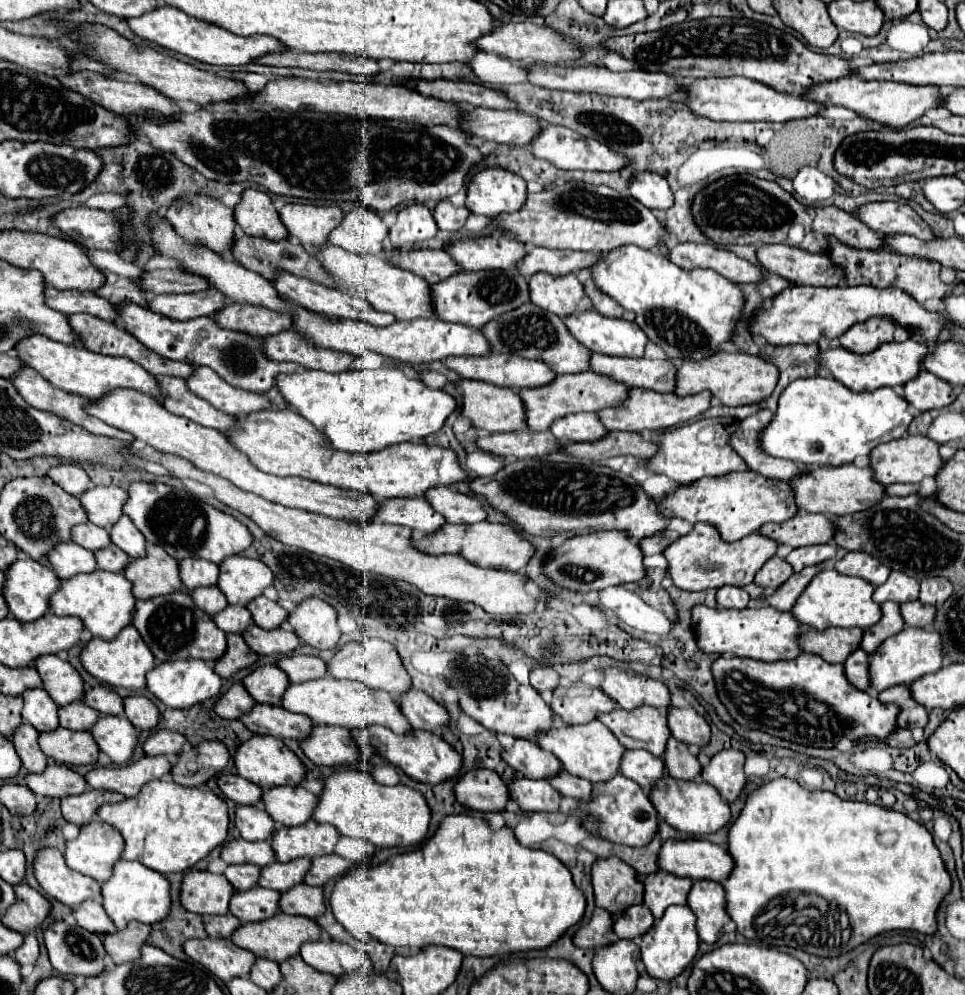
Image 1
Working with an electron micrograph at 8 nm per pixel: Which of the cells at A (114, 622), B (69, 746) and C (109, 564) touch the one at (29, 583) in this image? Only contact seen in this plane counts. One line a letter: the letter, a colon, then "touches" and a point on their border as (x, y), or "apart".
A: touches (51, 595)
B: apart
C: apart

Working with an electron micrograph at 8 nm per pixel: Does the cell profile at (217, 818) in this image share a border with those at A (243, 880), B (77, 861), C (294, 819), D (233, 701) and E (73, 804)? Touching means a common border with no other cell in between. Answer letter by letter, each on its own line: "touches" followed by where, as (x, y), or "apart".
A: apart
B: touches (117, 831)
C: apart
D: apart
E: touches (107, 803)

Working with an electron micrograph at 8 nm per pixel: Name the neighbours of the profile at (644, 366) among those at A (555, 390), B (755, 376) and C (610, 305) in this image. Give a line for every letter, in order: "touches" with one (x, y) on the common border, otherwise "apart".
A: touches (610, 377)
B: touches (676, 377)
C: apart

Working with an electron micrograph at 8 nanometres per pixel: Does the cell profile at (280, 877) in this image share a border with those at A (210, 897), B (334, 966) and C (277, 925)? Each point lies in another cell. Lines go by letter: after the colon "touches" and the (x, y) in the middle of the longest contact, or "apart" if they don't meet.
A: apart
B: apart
C: apart

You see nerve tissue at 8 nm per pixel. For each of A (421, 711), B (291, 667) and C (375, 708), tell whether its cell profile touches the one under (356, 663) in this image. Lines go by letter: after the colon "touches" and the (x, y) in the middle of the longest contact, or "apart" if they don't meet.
A: touches (403, 690)
B: touches (327, 668)
C: touches (364, 684)

